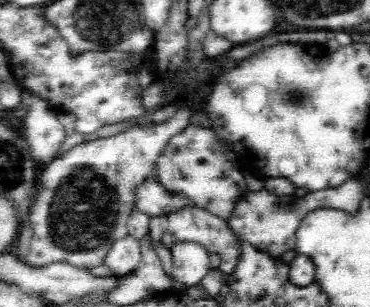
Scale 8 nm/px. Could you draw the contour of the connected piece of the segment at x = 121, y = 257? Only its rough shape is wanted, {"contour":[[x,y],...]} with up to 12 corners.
{"contour":[[127,235],[103,258],[115,276],[130,274],[141,261],[141,246]]}

